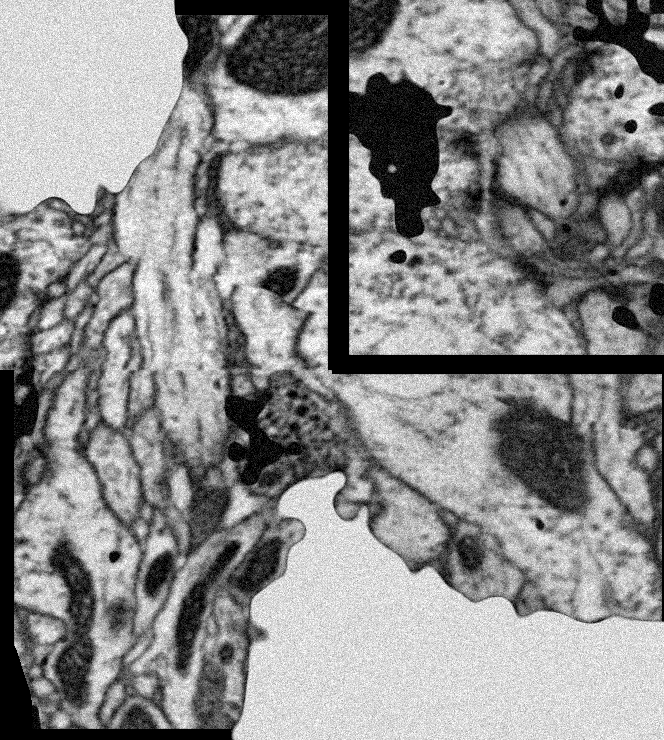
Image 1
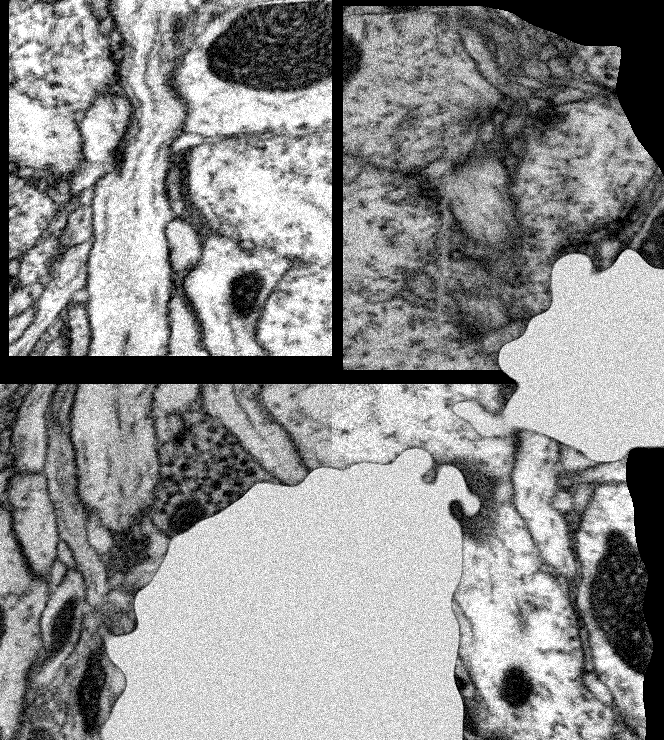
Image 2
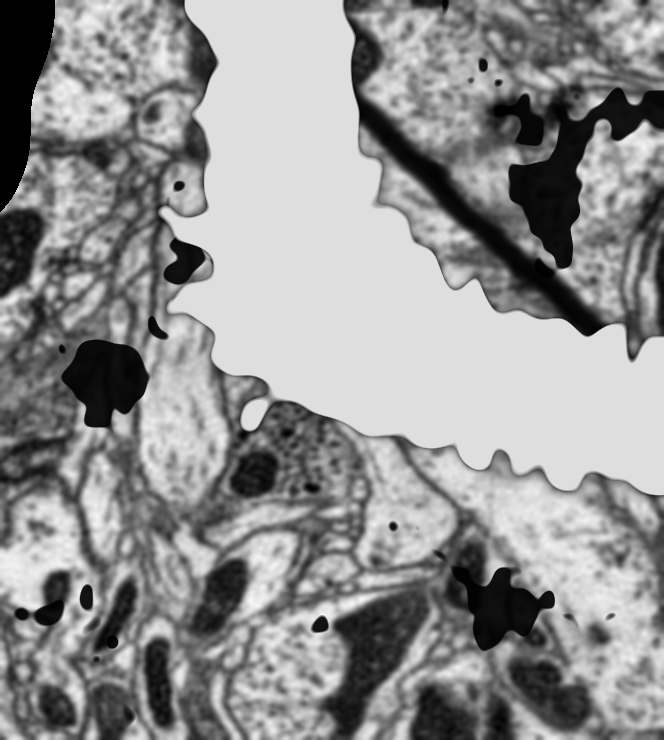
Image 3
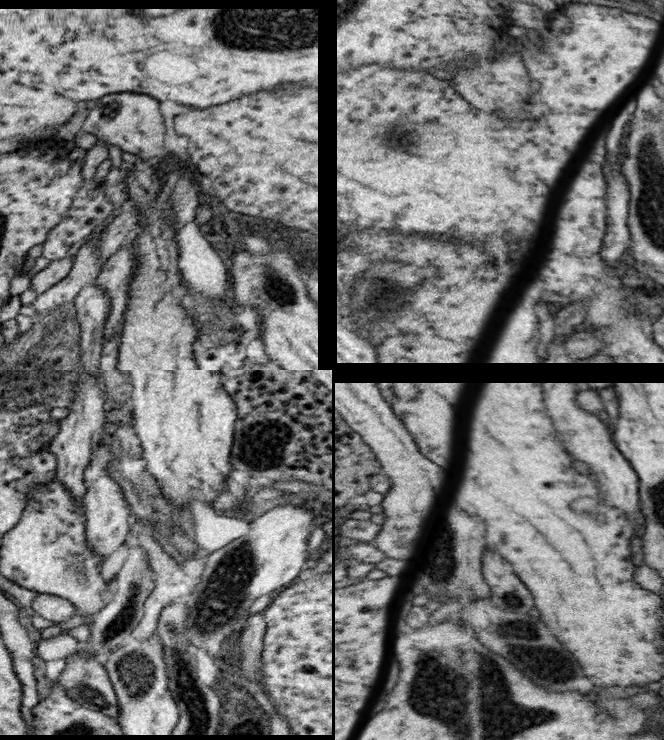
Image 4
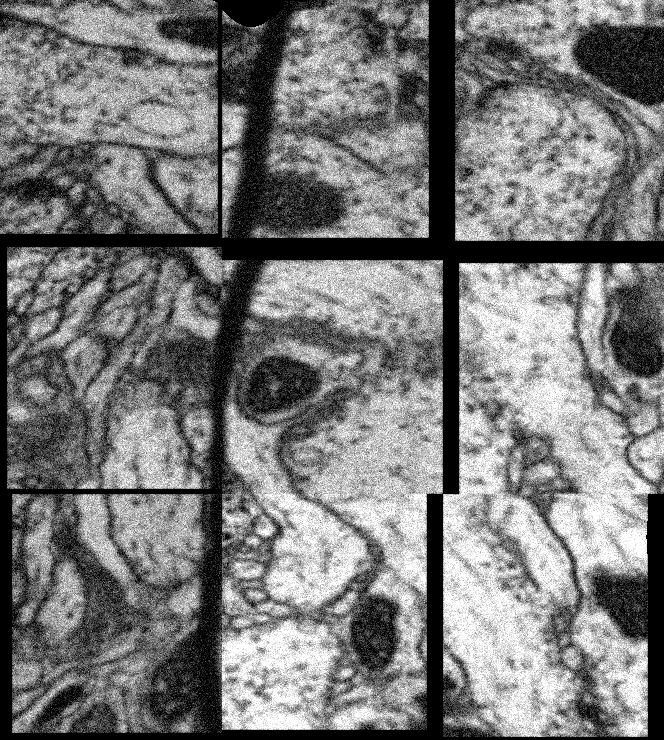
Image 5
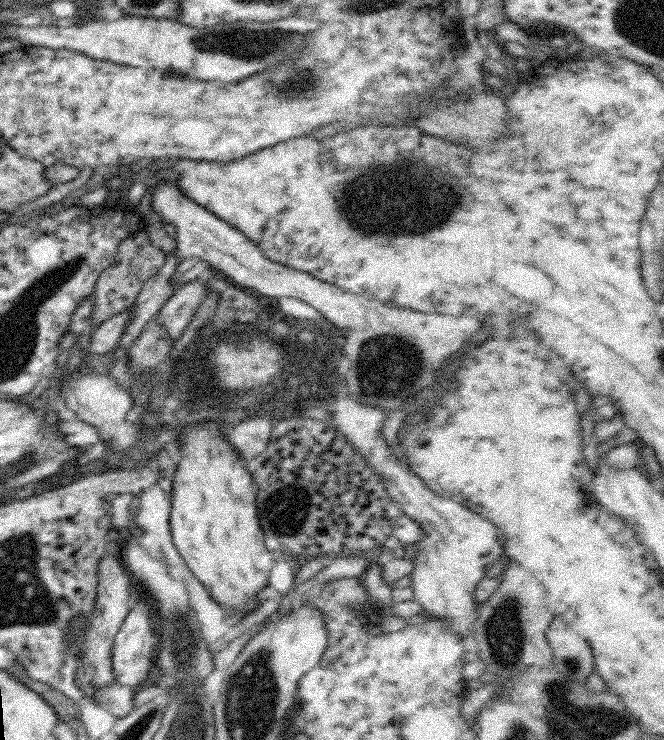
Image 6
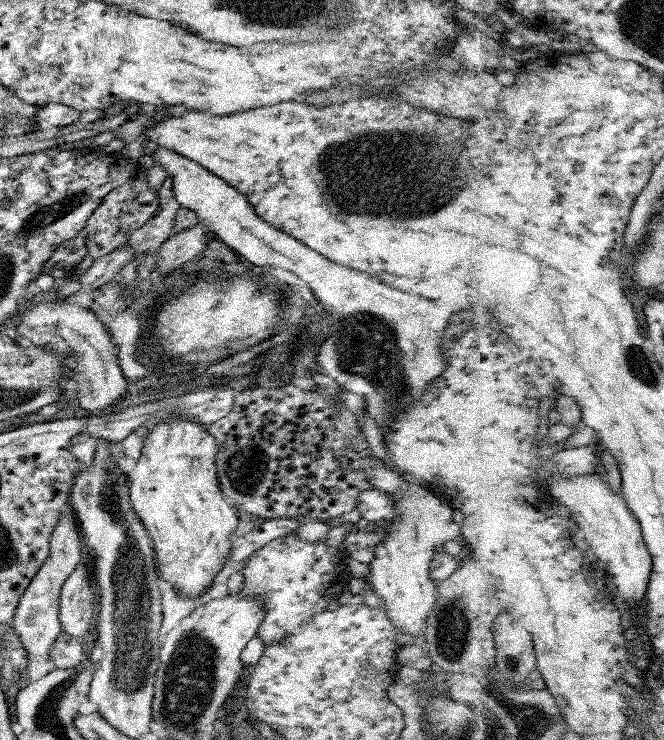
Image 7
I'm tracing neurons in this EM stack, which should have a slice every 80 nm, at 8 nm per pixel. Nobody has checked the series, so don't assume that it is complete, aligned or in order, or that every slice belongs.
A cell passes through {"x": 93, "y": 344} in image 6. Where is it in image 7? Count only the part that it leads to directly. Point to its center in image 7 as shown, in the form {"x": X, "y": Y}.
{"x": 105, "y": 269}

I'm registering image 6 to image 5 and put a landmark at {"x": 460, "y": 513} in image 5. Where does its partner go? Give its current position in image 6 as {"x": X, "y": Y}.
{"x": 576, "y": 489}

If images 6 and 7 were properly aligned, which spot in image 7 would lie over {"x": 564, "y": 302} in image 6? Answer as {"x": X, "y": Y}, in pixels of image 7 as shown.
{"x": 545, "y": 295}

